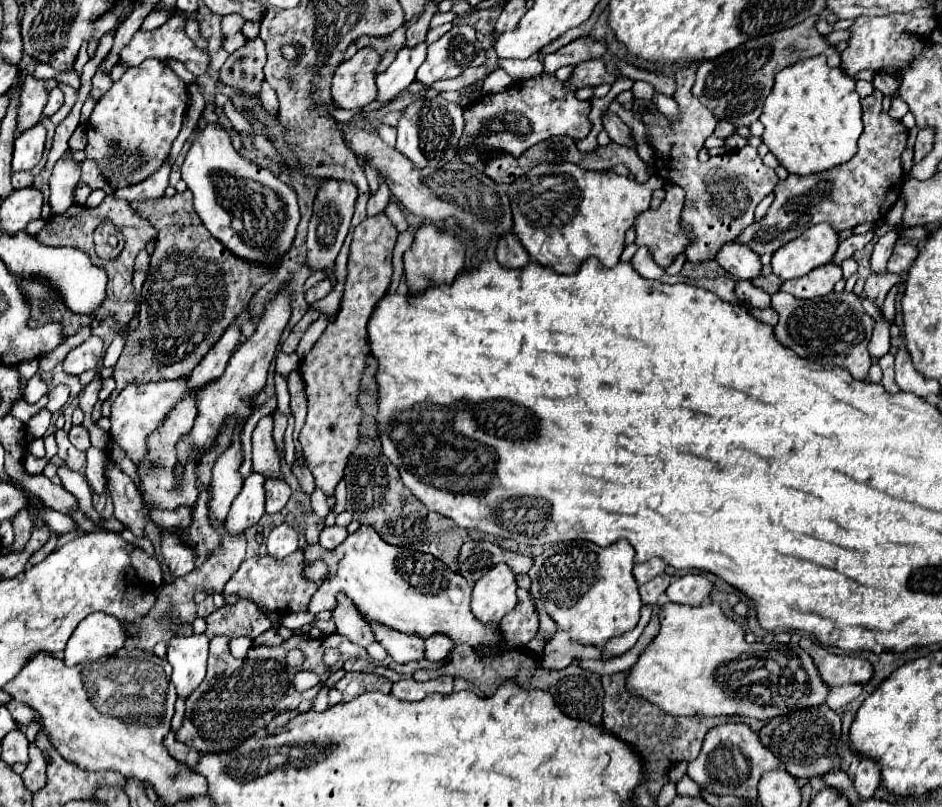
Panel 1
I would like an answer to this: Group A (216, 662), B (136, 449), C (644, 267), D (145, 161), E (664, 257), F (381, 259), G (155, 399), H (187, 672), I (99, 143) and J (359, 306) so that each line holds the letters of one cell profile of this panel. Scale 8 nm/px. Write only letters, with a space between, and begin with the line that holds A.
A
B G
C
D I
E
F J
H

